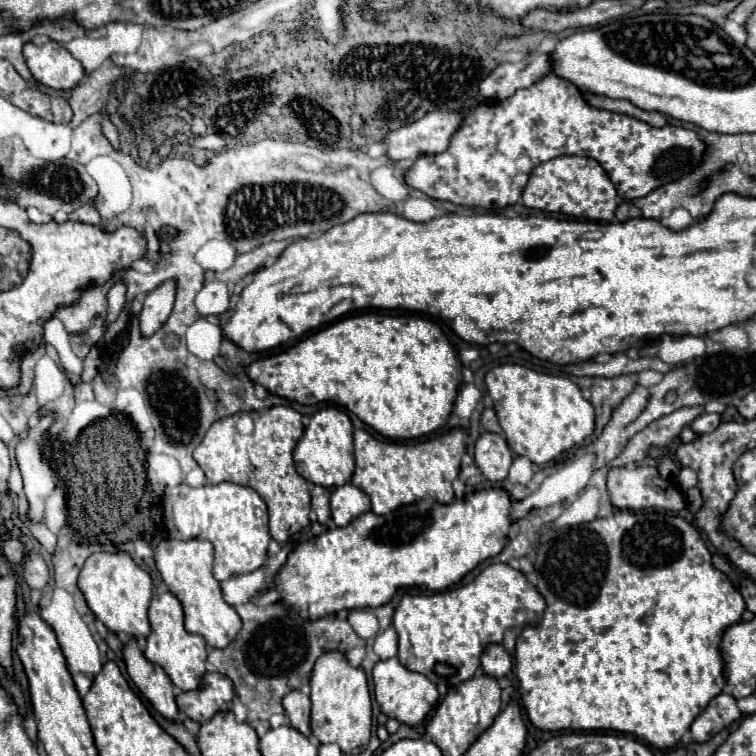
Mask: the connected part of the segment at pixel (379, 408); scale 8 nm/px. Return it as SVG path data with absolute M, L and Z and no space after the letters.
M379 312L355 314L333 322L325 330L301 340L285 352L261 358L247 368L247 376L265 386L271 394L295 400L299 404L331 402L353 412L367 426L391 440L413 440L429 436L447 424L459 386L463 384L463 364L457 350L449 344L443 330L421 316L389 316Z

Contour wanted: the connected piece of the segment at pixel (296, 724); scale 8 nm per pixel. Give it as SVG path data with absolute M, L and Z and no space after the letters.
M291 690L283 702L281 702L285 714L291 720L291 726L295 730L299 730L301 734L309 736L311 728L309 728L309 720L311 720L311 700L309 696L305 696L301 690Z

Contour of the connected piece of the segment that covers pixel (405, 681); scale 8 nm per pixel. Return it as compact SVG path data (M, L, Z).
M387 658L387 660L377 662L377 666L373 668L373 686L375 686L375 698L381 710L389 718L395 718L397 722L407 724L407 726L421 724L439 698L437 688L433 682L429 682L429 678L425 678L423 674L405 670L405 666L401 666L397 658Z

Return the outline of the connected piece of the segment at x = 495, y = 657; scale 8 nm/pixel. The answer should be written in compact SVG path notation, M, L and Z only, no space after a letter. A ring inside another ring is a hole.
M489 644L489 646L485 646L483 656L481 656L481 668L491 678L503 678L513 668L511 656L505 652L505 648L501 644Z

